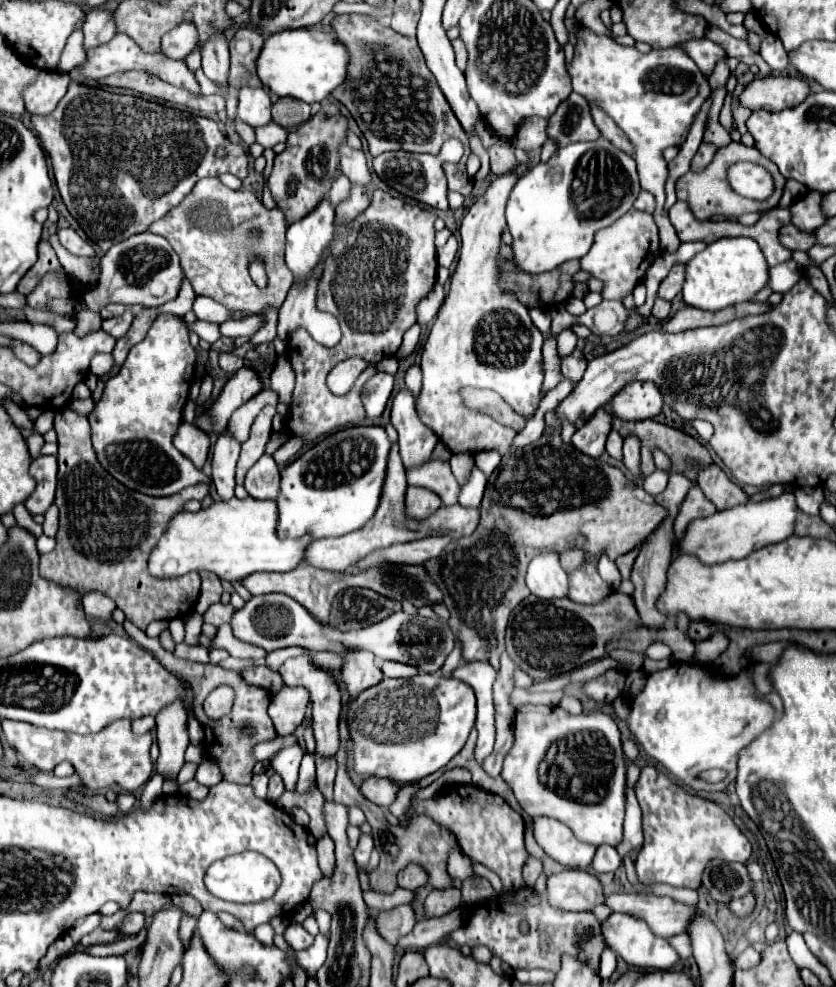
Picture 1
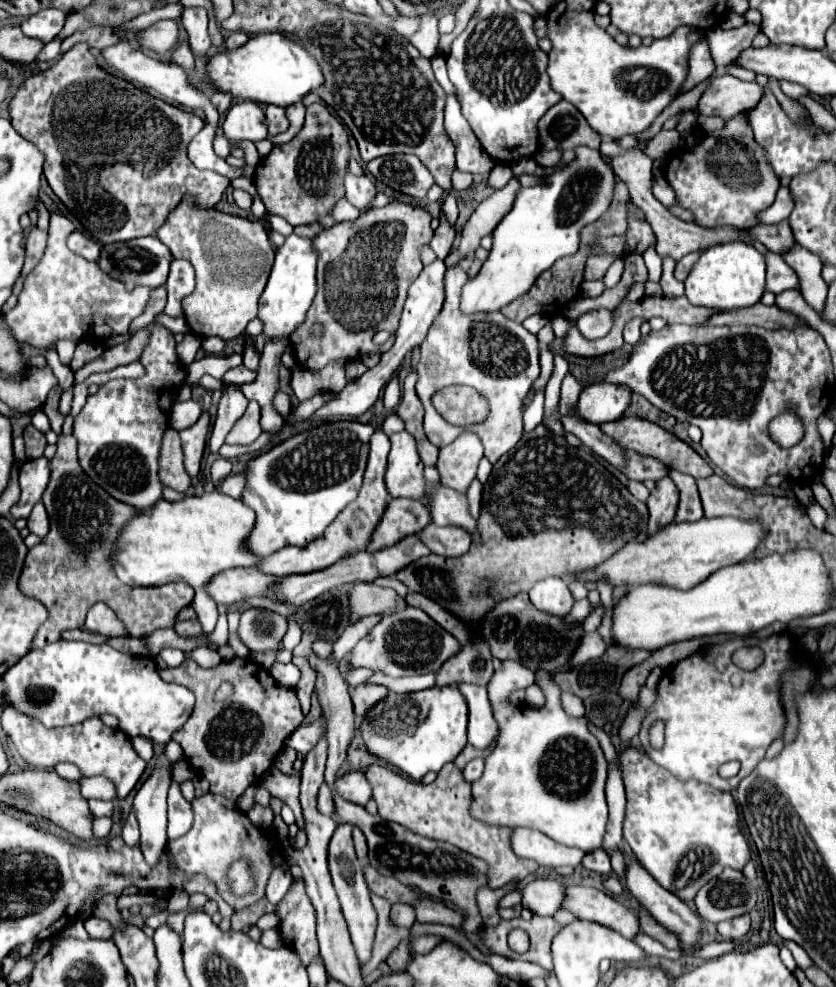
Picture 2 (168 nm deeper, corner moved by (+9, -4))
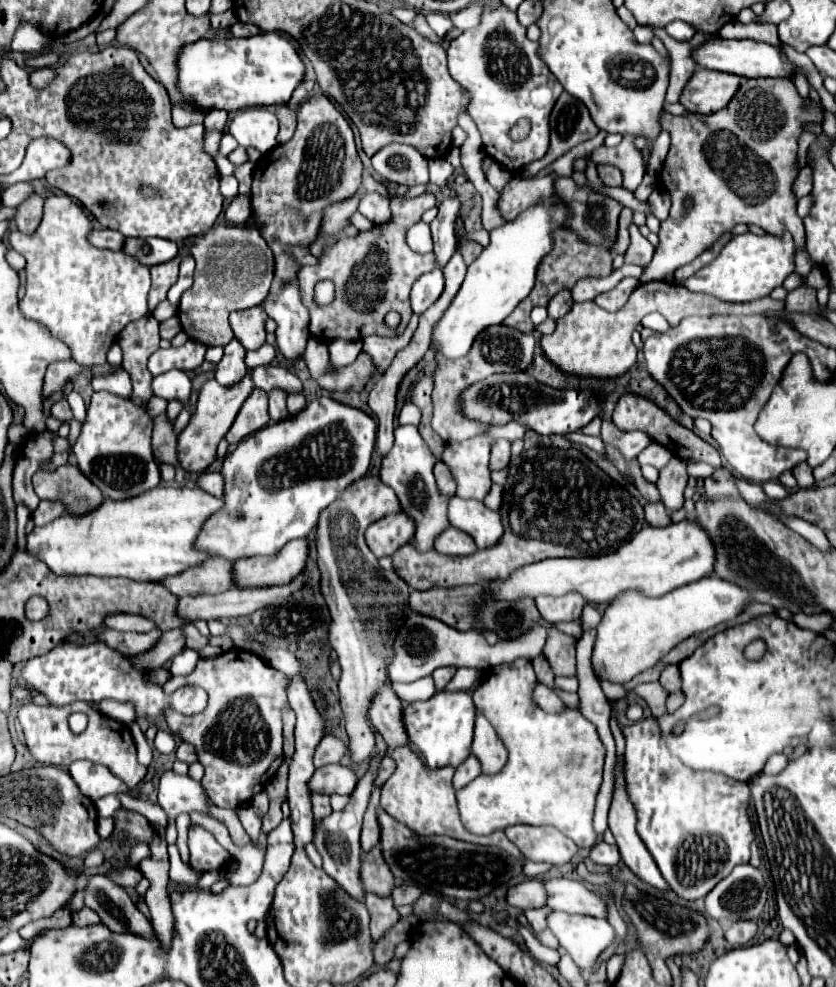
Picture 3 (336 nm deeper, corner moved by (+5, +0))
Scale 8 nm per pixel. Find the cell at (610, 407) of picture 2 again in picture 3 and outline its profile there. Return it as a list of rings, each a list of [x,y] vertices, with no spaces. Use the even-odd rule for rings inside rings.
[[[527,372],[495,374],[487,380],[479,380],[465,388],[459,398],[459,410],[469,420],[479,420],[493,426],[503,426],[507,422],[519,422],[525,428],[549,436],[549,434],[569,434],[587,426],[601,412],[601,404],[595,396],[581,390],[557,390],[537,382]]]

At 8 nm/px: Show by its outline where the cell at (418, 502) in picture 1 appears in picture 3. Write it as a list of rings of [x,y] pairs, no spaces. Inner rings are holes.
[[[399,512],[371,524],[365,532],[365,540],[369,550],[377,558],[381,558],[381,556],[391,556],[397,548],[411,542],[413,532],[415,532],[413,520],[407,518],[407,514]]]

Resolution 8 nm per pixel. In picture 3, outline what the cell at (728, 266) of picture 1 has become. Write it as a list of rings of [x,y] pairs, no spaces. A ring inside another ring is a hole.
[[[747,232],[731,238],[711,264],[707,264],[699,272],[683,280],[681,286],[685,286],[691,292],[711,294],[725,302],[751,302],[769,296],[773,288],[783,284],[783,280],[795,270],[793,258],[795,258],[795,244],[791,236],[771,236],[771,234],[757,236]]]

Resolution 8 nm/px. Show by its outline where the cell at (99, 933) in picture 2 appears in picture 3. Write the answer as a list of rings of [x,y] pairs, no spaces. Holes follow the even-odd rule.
[[[81,908],[77,912],[71,912],[73,924],[77,926],[89,926],[89,924],[99,924],[99,916],[95,912],[91,912],[91,908]]]

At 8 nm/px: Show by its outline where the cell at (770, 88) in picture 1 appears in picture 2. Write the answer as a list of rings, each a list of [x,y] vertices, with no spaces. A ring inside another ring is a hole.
[[[719,74],[699,100],[699,114],[721,116],[725,120],[759,106],[765,88],[757,82],[743,82],[729,74]]]

